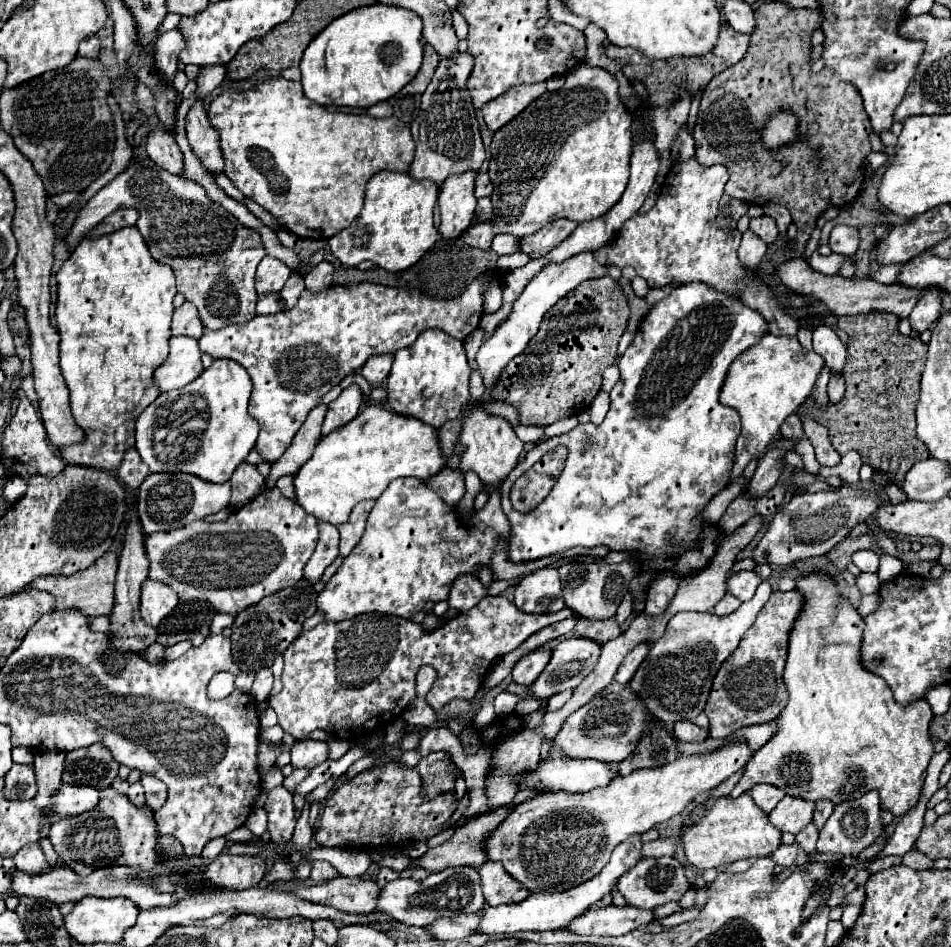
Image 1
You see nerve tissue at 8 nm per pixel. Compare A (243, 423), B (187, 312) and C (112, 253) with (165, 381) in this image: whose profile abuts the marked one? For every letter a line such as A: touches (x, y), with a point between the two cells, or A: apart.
A: touches (183, 385)
B: touches (185, 335)
C: touches (161, 365)

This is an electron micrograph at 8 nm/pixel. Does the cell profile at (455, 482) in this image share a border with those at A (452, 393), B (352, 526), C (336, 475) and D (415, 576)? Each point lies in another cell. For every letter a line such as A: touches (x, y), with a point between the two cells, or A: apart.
A: apart
B: apart
C: touches (436, 473)
D: touches (439, 495)

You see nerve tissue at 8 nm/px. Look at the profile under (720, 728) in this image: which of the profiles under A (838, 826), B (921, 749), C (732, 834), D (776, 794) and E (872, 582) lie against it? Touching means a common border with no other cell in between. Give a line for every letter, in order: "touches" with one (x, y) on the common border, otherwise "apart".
A: apart
B: touches (787, 653)
C: apart
D: apart
E: apart

